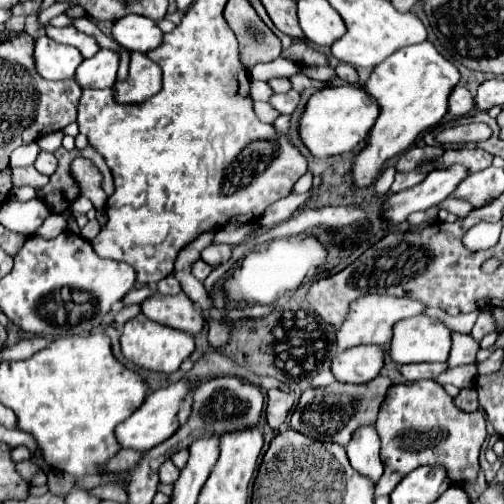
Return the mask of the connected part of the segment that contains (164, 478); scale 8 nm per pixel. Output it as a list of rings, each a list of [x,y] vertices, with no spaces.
[[[165,461],[159,469],[159,477],[161,477],[161,483],[169,483],[173,485],[179,477],[179,469],[173,465],[173,461]]]

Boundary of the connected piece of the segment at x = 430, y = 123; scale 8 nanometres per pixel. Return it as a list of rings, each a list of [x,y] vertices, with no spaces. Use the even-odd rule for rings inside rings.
[[[431,41],[403,47],[373,69],[365,91],[379,101],[381,115],[375,123],[375,129],[371,129],[369,133],[365,149],[353,163],[353,183],[357,187],[371,185],[373,177],[381,171],[387,159],[399,155],[401,151],[407,151],[421,131],[427,131],[441,123],[447,113],[447,99],[459,79],[459,69],[451,61],[447,61]]]

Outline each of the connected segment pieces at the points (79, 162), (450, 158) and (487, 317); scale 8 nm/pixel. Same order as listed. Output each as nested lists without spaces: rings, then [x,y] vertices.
[[[79,157],[75,159],[75,165],[71,165],[71,169],[75,169],[75,177],[79,177],[79,185],[83,185],[83,195],[93,203],[97,211],[101,211],[105,207],[107,195],[103,193],[103,189],[99,189],[99,173],[95,173],[95,165]]]
[[[449,147],[449,149],[445,149],[445,153],[441,157],[435,159],[435,163],[439,163],[441,167],[453,165],[453,163],[467,165],[471,169],[471,173],[477,173],[477,171],[489,167],[491,161],[493,161],[493,155],[479,147],[461,147],[461,149]]]
[[[481,311],[479,317],[477,317],[477,323],[475,323],[473,331],[471,331],[471,337],[481,341],[489,331],[495,331],[495,321],[493,321],[489,311]]]

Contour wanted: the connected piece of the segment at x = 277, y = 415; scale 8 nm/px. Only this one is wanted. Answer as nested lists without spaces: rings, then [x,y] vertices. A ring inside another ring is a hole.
[[[269,389],[267,391],[267,407],[265,417],[273,431],[279,431],[279,427],[287,421],[287,415],[293,407],[293,397],[281,389]]]

